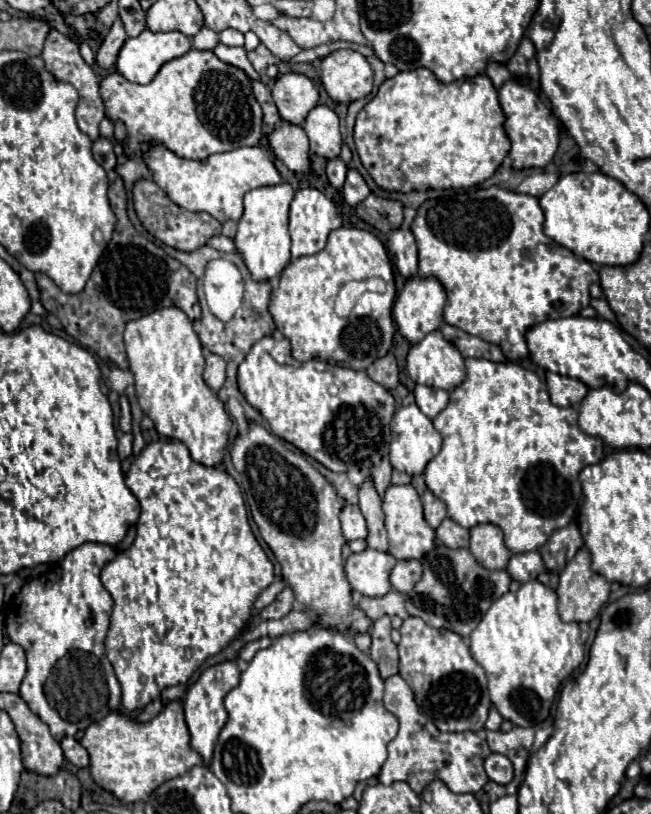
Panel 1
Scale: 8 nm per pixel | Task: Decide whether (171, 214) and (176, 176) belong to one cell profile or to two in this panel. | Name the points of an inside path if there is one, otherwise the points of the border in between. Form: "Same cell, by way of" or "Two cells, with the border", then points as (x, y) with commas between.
Two cells, with the border (151, 180), (154, 180), (154, 183), (166, 193), (168, 199), (171, 199), (172, 203), (175, 203), (178, 207), (188, 211), (208, 213), (211, 216)

